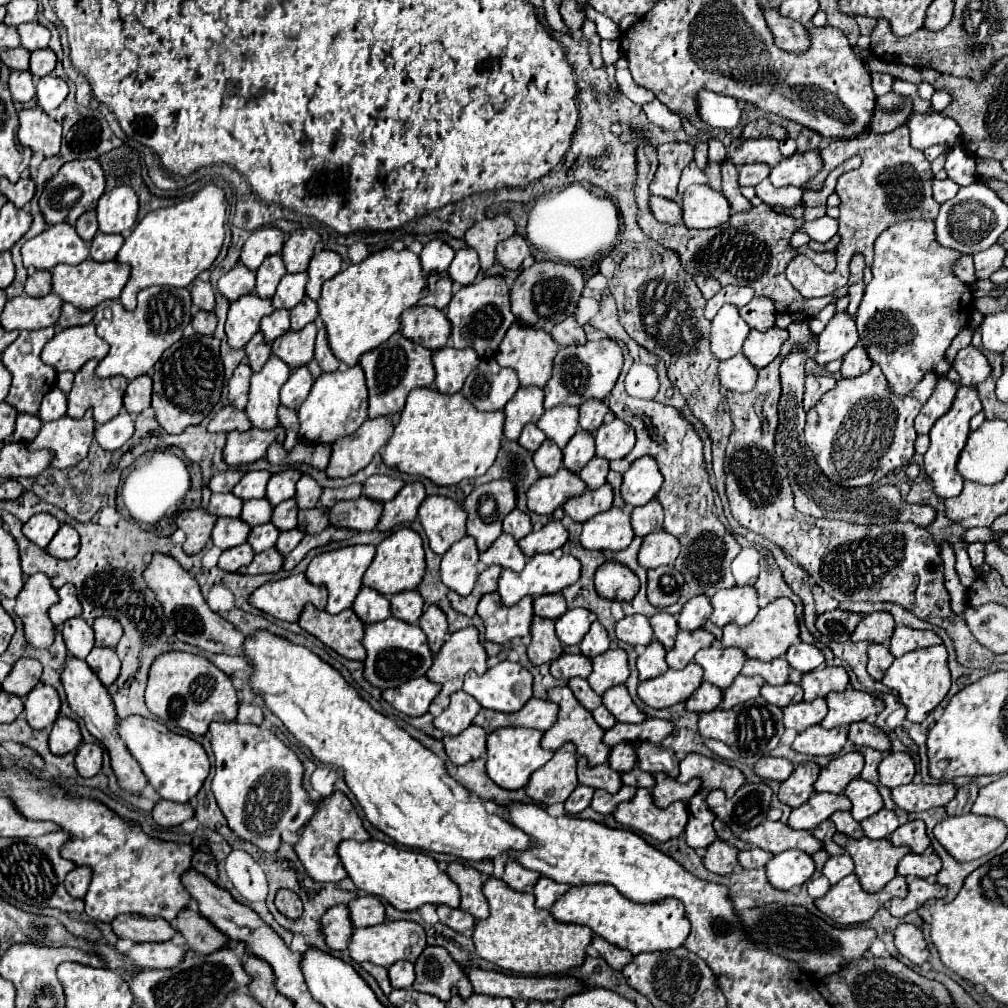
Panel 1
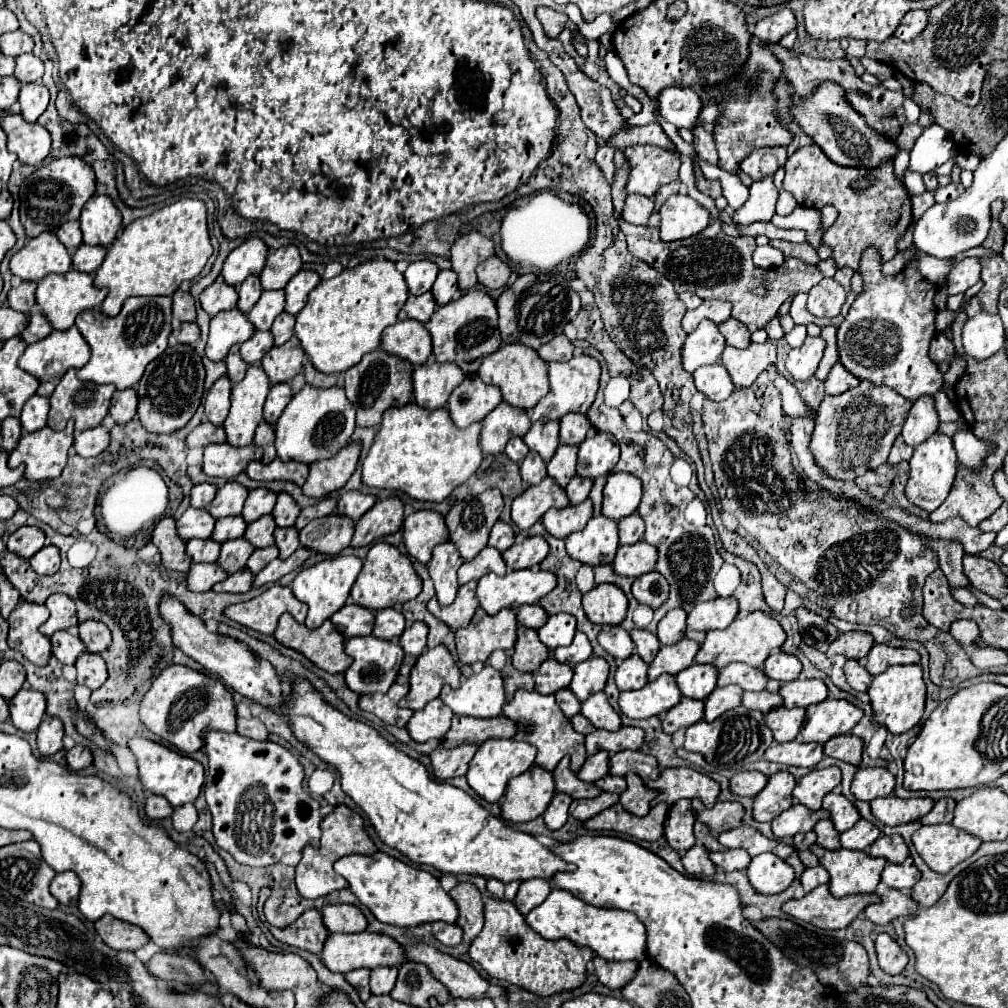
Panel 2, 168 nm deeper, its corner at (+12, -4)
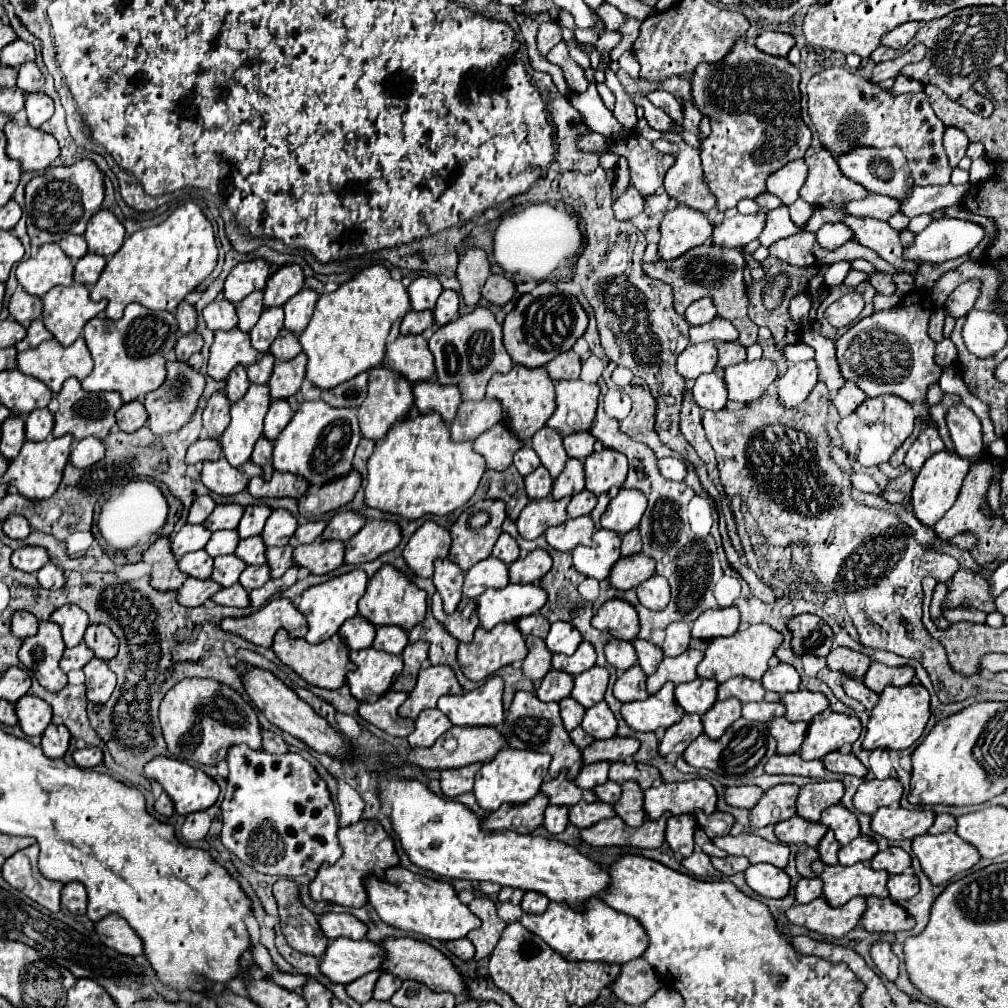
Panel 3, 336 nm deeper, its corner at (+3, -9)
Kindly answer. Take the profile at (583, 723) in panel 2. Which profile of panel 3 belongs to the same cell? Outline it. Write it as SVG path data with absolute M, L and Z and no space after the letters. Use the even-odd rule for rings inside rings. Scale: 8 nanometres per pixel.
M575 727L569 735L571 735L571 741L573 741L579 749L585 749L589 743L593 743L593 741L595 741L595 739L593 739L591 735L587 735L581 727Z

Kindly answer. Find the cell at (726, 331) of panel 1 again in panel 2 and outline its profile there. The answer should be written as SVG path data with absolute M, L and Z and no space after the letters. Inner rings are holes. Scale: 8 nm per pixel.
M700 322L700 326L688 334L684 346L682 346L682 356L684 356L684 370L694 372L700 366L706 364L716 364L720 360L722 350L726 348L724 336L720 334L718 326L714 322Z

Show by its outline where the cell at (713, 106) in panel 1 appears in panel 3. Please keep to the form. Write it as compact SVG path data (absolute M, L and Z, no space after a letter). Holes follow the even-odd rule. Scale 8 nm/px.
M651 91L651 93L647 93L647 99L649 99L655 107L663 109L673 121L681 123L681 101L679 101L675 95L671 95L671 93L667 93L667 91Z

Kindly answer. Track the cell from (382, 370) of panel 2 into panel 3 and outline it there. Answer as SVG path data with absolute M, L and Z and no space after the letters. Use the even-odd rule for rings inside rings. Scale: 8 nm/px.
M385 367L371 369L369 371L369 393L367 393L367 399L359 407L359 413L357 413L363 437L373 439L373 441L381 441L395 423L403 421L409 415L413 403L415 401L413 401L411 383L407 379L403 379L399 373L385 369Z

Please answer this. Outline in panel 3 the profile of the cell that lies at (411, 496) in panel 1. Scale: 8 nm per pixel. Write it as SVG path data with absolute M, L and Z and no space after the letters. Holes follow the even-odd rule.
M369 521L365 527L347 541L345 565L361 565L375 561L379 555L395 549L401 541L401 531L391 521Z

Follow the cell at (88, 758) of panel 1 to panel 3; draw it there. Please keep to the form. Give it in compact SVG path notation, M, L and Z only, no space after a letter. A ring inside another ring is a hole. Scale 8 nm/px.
M83 747L83 749L75 749L73 753L75 765L83 767L83 769L93 769L95 765L99 765L103 761L103 751L99 747Z

